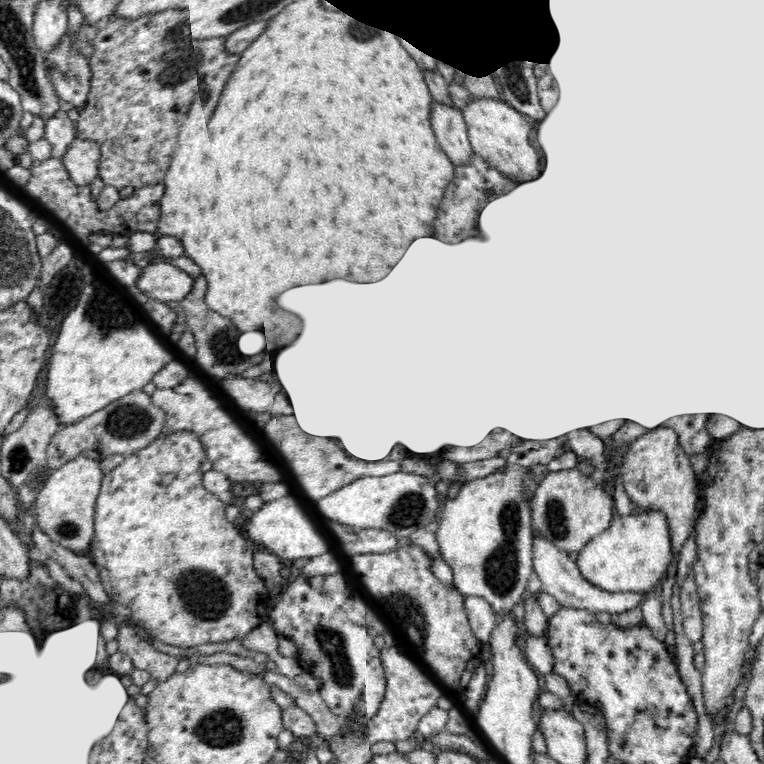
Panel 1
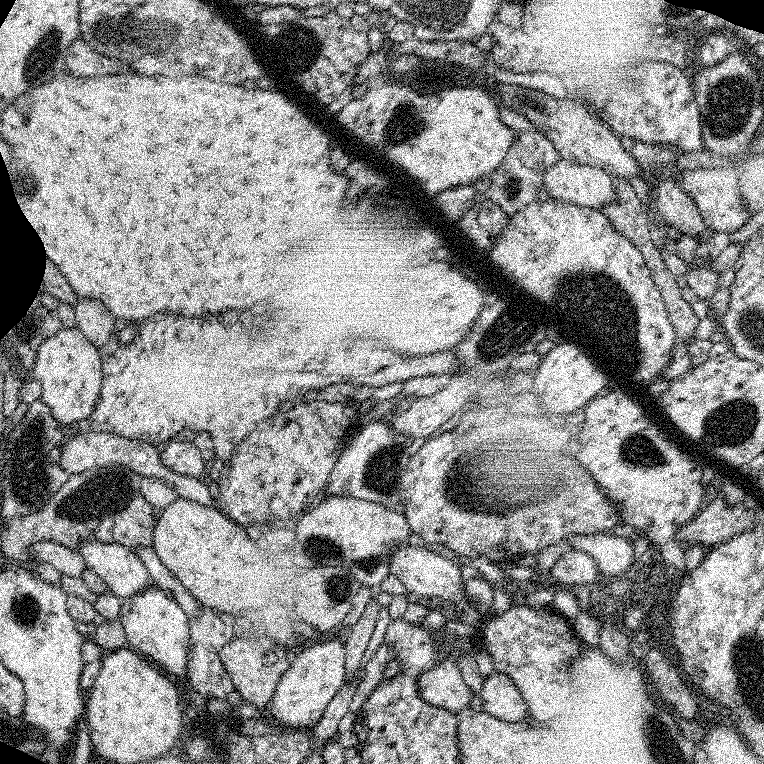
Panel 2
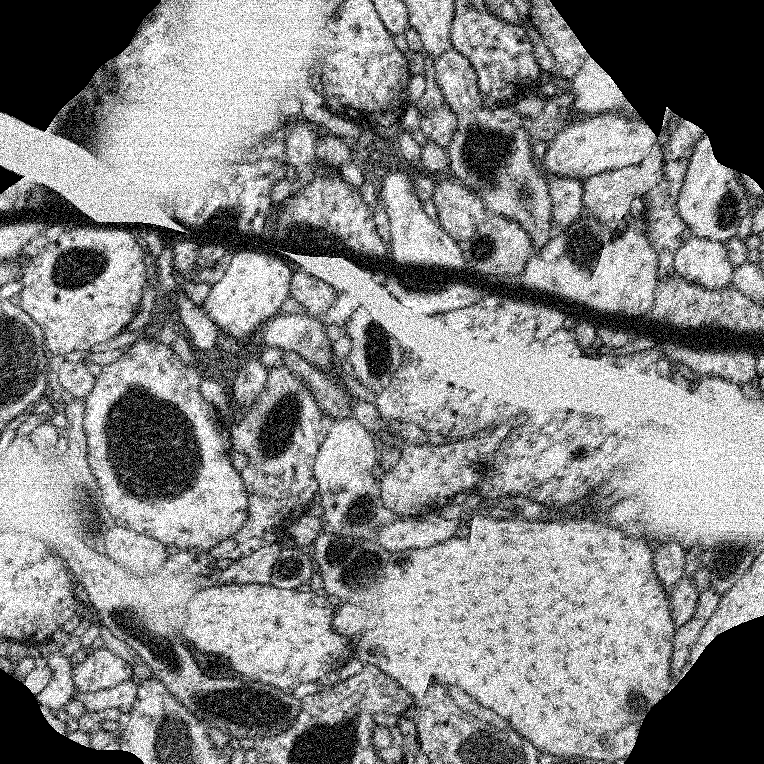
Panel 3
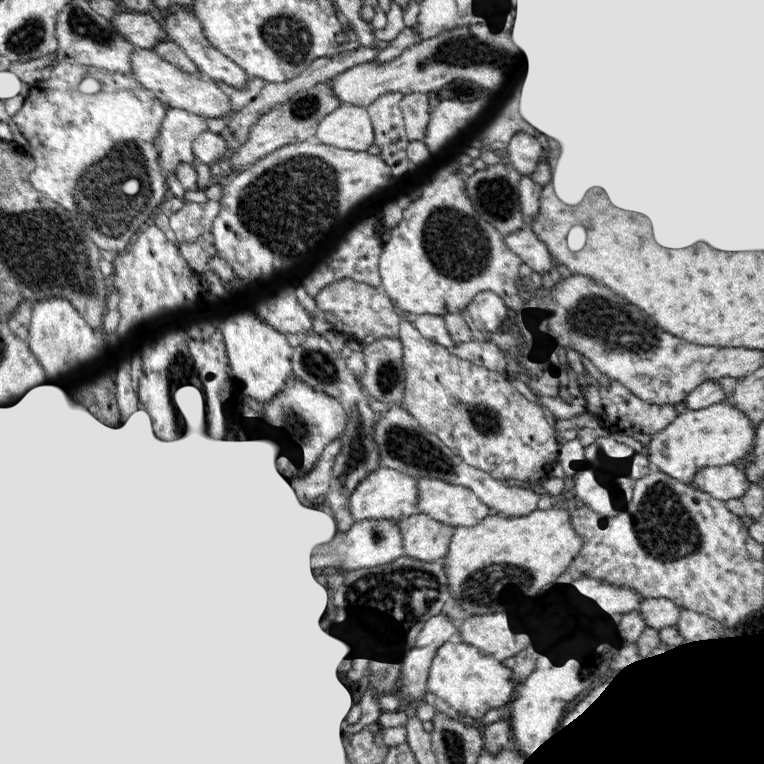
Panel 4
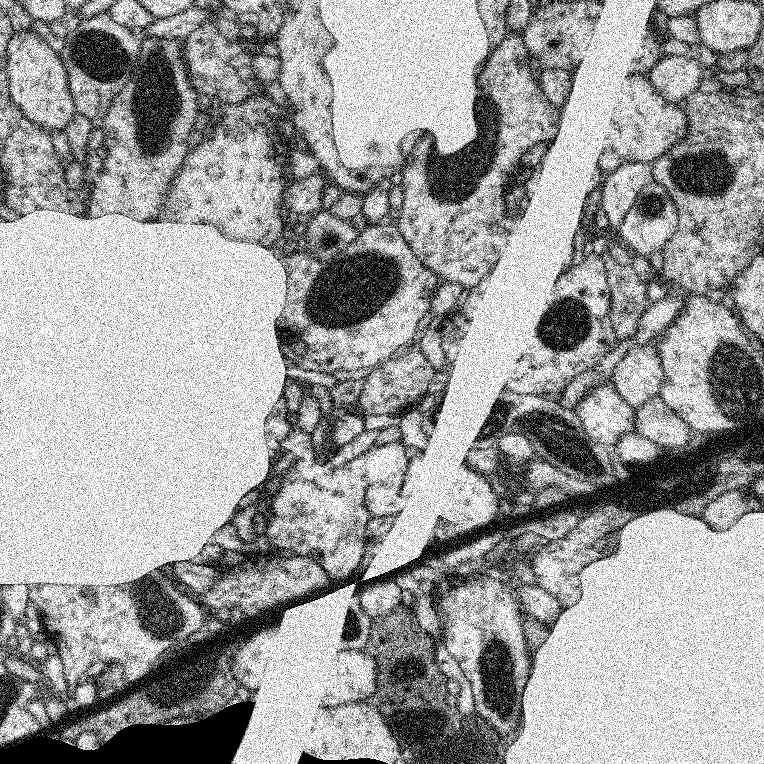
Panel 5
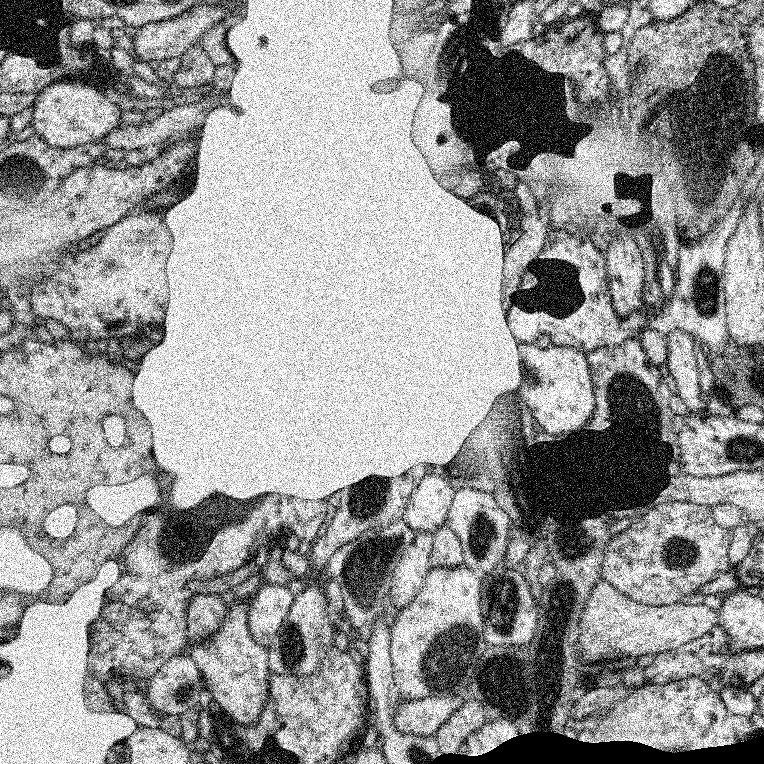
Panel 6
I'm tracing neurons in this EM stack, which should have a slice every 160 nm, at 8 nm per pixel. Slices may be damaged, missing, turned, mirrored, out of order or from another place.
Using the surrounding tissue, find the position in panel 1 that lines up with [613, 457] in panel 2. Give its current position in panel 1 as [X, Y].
[381, 659]

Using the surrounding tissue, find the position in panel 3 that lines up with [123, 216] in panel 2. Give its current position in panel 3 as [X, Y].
[560, 626]

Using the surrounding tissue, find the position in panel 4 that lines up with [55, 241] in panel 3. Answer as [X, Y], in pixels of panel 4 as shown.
[92, 318]

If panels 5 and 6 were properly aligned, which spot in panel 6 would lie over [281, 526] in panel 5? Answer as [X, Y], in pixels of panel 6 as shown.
[574, 227]

